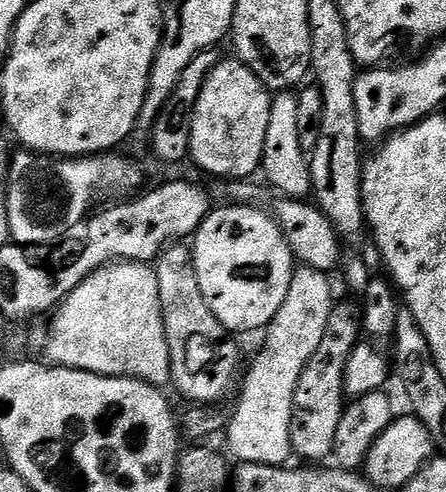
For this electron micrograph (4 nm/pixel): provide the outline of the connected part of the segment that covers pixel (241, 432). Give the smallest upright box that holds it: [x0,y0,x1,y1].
[228,266,334,466]

